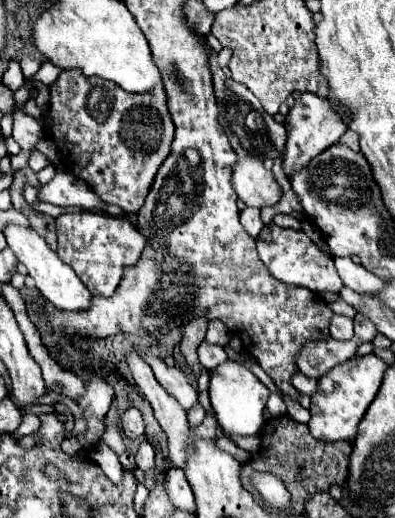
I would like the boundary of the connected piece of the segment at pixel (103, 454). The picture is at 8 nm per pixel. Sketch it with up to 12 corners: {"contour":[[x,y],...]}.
{"contour":[[103,442],[91,450],[91,460],[105,476],[119,484],[123,466],[115,452]]}

